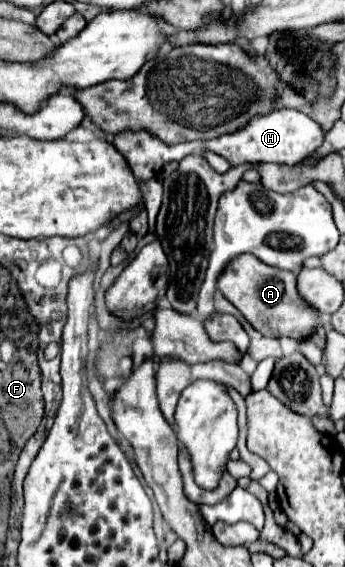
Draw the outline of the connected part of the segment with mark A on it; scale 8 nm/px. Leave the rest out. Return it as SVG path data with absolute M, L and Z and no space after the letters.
M239 256L227 270L221 274L217 288L221 294L245 316L245 320L263 336L269 338L293 338L293 340L307 340L315 334L317 326L321 326L319 312L309 306L299 290L297 290L297 276L287 270L271 268L255 256Z

